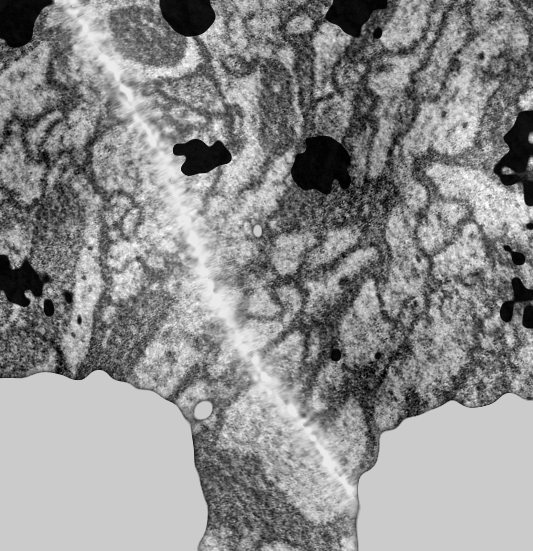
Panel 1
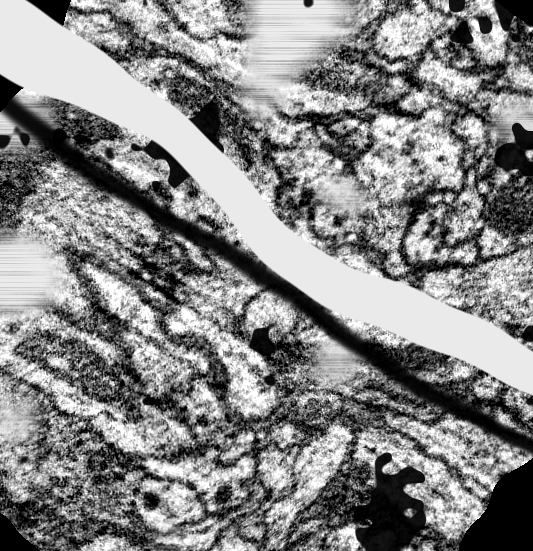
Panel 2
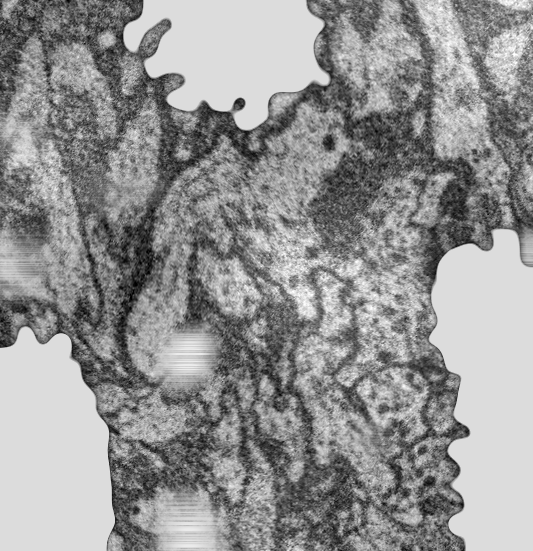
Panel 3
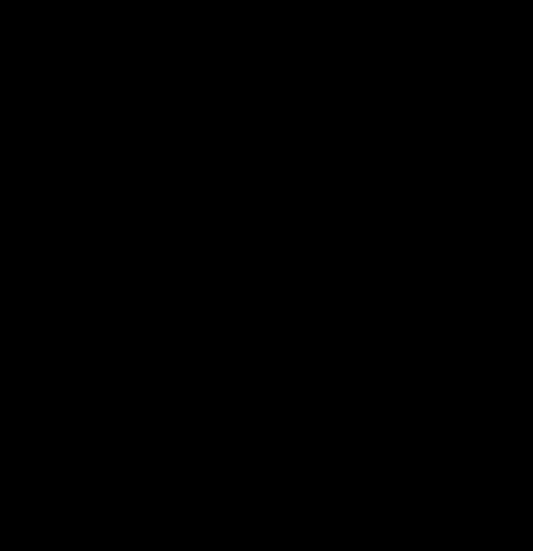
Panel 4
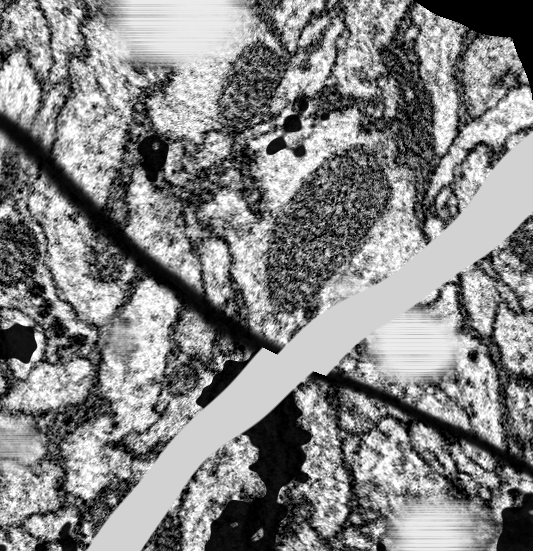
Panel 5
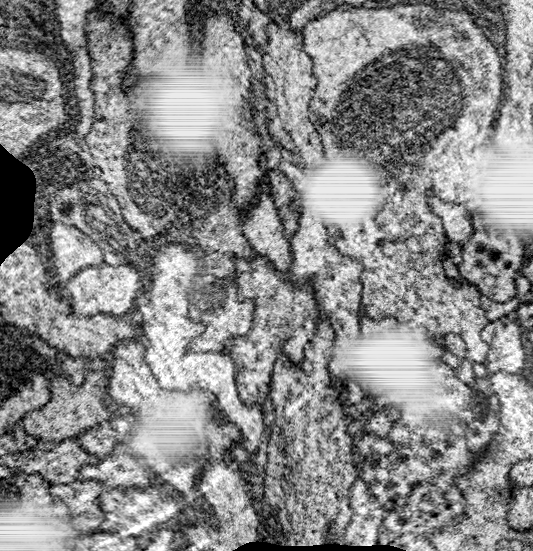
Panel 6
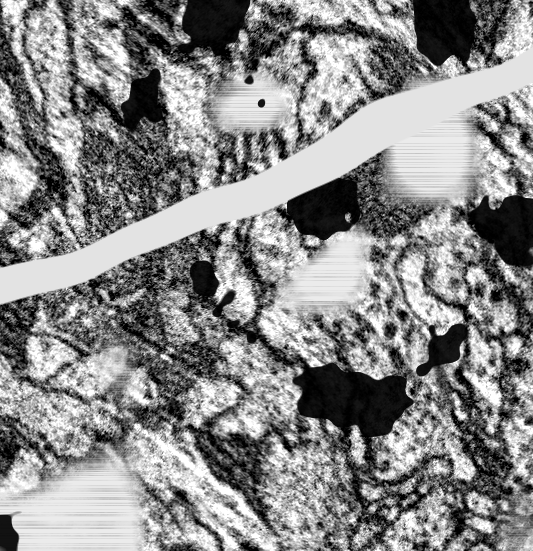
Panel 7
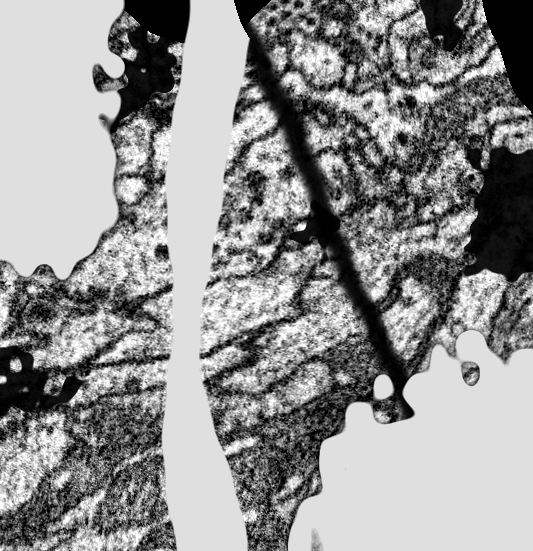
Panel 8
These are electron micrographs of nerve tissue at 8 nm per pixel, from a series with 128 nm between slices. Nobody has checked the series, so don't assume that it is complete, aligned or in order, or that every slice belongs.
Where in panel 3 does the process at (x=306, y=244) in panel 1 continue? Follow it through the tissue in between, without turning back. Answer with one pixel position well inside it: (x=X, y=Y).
(x=231, y=287)

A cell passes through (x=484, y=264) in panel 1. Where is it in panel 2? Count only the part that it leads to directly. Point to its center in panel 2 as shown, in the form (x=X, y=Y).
(x=226, y=487)

